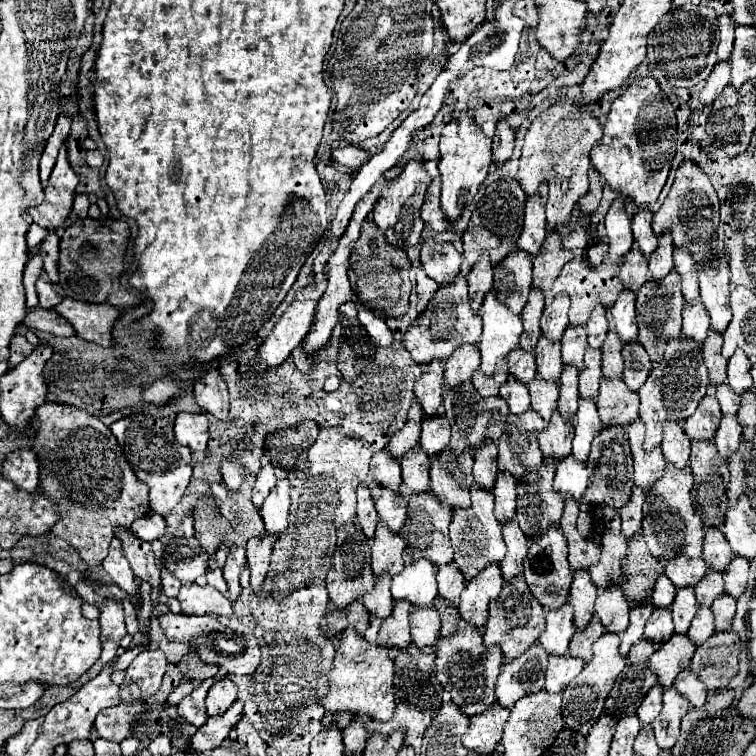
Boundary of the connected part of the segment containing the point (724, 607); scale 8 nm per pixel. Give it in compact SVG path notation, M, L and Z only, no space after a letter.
M722 593L720 599L716 599L716 603L712 603L712 611L716 617L716 631L726 631L732 627L732 617L736 613L736 599Z

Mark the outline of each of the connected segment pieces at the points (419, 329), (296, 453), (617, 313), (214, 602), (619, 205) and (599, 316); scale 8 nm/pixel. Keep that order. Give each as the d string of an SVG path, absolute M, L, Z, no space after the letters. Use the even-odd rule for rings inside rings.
M458 273L452 283L440 285L428 307L418 315L416 321L410 323L402 343L412 353L416 363L428 363L432 359L448 359L456 347L462 343L478 343L482 333L480 315L472 311L468 303L468 283L466 275Z
M296 423L292 427L282 429L270 429L270 433L262 433L262 447L264 455L270 459L274 467L282 467L286 471L304 469L308 465L308 449L316 441L320 429L314 429L318 425L308 423Z
M622 291L620 297L616 299L610 315L612 323L620 335L620 339L634 341L638 337L638 327L636 327L636 295L632 291Z
M182 585L176 599L186 615L232 615L232 603L210 585Z
M620 197L614 199L610 205L610 211L606 215L606 231L608 231L608 239L610 239L610 243L608 243L610 251L608 251L606 259L616 261L616 259L624 257L634 243L630 217L624 209L624 199L620 199Z
M598 303L592 313L590 319L586 323L586 331L588 331L588 345L590 347L602 347L606 333L608 333L608 319L606 319L606 307L602 303Z

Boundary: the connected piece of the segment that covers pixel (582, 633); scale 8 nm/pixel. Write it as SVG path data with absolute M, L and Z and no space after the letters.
M596 615L590 619L590 623L584 629L578 629L570 641L568 647L568 655L574 657L582 657L584 661L592 659L592 643L604 633L604 625L600 623L600 619L596 619Z

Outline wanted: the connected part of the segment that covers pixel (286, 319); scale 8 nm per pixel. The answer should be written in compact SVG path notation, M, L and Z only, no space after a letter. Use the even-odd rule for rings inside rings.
M328 275L316 285L306 285L294 295L294 301L284 311L284 315L274 325L270 337L260 345L258 357L268 361L270 367L276 367L288 359L288 355L304 341L308 327L312 327L312 319L316 313L316 303L324 293L328 283Z

